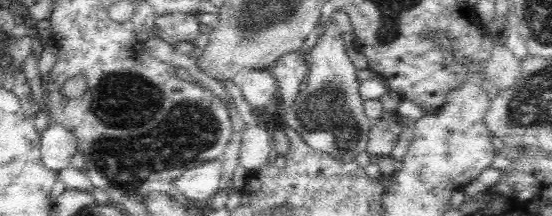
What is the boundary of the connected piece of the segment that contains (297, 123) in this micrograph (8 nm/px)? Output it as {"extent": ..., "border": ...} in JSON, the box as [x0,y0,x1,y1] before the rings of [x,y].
{"extent":[285,16,373,162],"border":[[[323,16],[314,28],[317,44],[306,56],[309,73],[296,102],[285,112],[286,127],[292,128],[317,151],[330,154],[339,162],[353,162],[357,155],[366,150],[373,122],[364,113],[363,100],[357,77],[358,70],[347,56],[343,37],[336,26],[324,26]]]}

